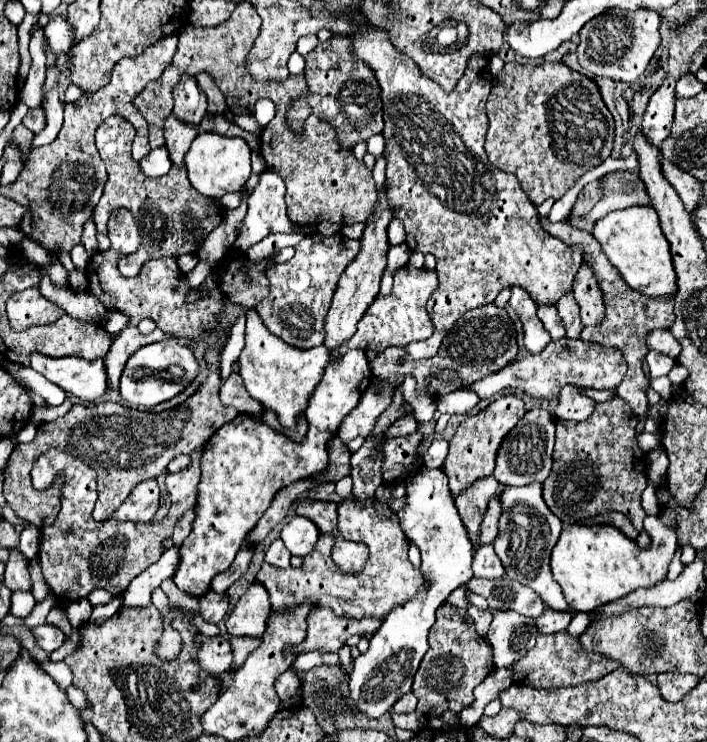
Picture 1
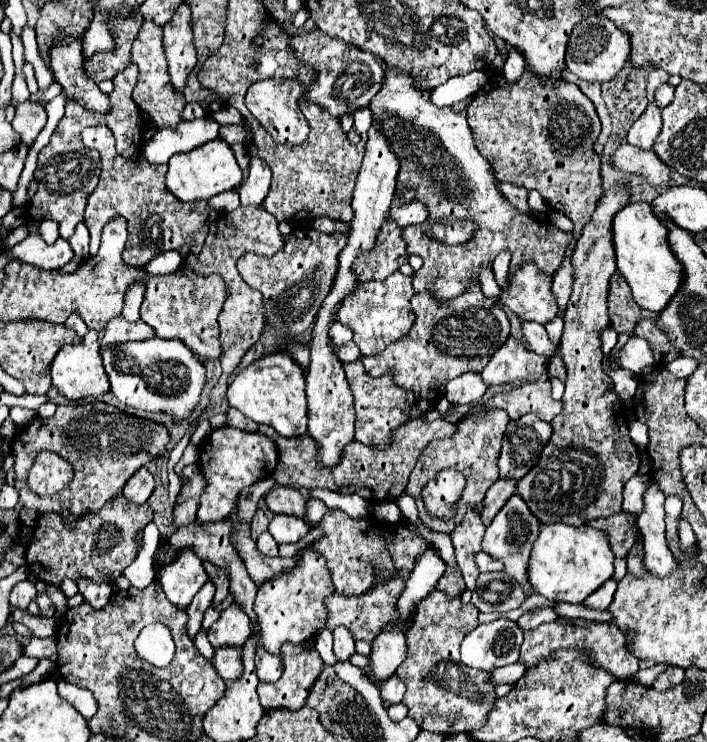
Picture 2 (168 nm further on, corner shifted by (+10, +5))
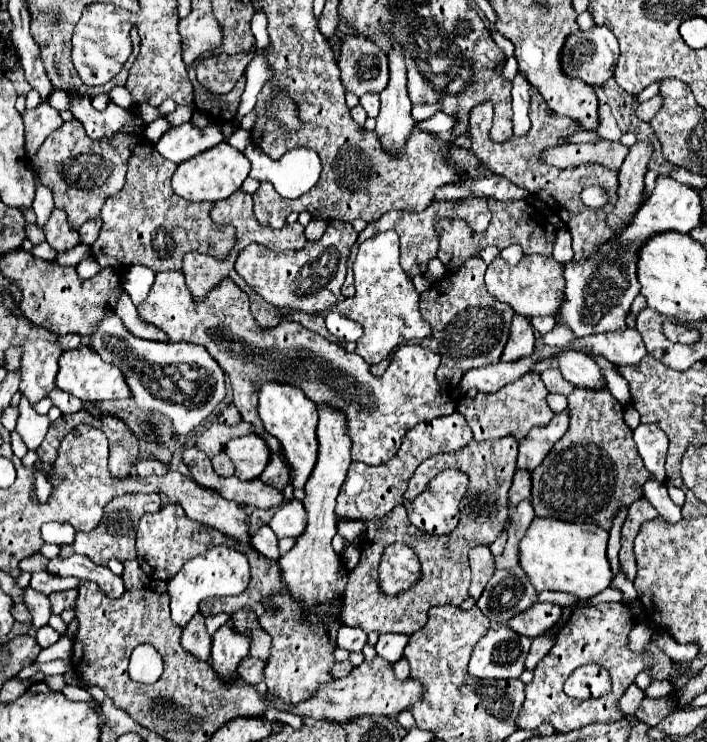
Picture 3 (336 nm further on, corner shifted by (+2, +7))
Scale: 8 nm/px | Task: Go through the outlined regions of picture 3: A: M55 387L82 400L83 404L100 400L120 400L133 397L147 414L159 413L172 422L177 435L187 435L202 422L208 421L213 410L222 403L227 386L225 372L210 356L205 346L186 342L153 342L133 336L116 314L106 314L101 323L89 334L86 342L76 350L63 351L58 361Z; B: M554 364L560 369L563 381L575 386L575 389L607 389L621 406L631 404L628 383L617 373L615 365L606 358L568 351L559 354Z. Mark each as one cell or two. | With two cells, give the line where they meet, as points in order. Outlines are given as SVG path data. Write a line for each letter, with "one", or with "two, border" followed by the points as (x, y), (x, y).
A: two, border (85, 343), (107, 363), (113, 363), (119, 367), (133, 396)
B: two, border (593, 357), (592, 359), (602, 371), (607, 388)

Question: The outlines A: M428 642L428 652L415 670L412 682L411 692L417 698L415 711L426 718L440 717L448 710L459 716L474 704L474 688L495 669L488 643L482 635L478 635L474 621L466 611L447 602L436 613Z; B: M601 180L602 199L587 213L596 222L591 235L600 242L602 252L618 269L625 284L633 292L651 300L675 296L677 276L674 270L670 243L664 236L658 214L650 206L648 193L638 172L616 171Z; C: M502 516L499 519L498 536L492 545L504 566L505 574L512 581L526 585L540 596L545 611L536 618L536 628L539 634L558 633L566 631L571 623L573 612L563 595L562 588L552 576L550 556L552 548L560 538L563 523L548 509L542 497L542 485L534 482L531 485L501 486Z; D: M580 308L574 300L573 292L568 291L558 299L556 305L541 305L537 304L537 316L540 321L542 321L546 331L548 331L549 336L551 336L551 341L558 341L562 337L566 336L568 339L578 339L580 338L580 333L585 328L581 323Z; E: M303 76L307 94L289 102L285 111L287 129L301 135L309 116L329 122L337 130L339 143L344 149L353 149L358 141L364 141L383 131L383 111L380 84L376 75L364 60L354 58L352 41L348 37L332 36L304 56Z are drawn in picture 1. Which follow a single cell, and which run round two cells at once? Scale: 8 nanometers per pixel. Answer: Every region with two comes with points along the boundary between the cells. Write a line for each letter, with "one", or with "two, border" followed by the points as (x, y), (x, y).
A: one
B: two, border (649, 206), (647, 204), (632, 205), (623, 209), (612, 210), (596, 222)
C: two, border (545, 608), (549, 607), (554, 611), (571, 611)
D: two, border (554, 306), (557, 308), (565, 335)
E: one

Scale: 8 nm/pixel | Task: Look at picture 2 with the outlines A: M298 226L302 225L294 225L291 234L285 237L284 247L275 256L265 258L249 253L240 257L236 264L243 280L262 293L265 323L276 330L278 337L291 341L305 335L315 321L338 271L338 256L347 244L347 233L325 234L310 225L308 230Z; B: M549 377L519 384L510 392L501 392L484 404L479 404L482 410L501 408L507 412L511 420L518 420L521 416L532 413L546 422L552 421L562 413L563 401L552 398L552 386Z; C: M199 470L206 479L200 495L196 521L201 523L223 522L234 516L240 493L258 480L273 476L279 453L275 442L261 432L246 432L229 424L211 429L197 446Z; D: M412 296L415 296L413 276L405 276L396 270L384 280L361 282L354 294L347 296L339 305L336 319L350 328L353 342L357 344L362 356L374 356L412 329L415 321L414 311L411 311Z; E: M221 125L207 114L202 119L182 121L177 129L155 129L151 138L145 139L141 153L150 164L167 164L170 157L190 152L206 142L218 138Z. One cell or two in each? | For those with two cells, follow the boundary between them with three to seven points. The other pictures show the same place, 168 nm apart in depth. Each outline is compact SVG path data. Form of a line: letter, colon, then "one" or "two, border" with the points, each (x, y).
A: one
B: one
C: one
D: one
E: one

